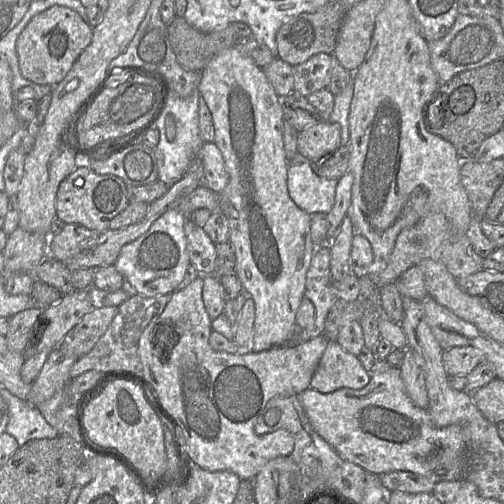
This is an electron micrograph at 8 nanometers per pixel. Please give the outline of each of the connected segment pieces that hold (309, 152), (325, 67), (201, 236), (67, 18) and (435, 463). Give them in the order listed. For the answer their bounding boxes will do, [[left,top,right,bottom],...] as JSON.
[[298,120,341,163],[294,53,332,96],[184,218,216,276],[16,5,92,85],[299,368,467,483]]

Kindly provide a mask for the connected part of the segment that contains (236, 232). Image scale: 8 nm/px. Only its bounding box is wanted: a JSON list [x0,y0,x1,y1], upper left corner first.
[198,46,317,352]

